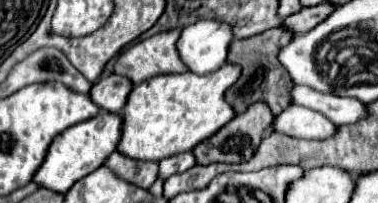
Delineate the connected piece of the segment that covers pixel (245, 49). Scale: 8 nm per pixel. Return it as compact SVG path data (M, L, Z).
M283 26L265 30L263 34L251 36L251 38L243 38L243 40L233 40L231 48L229 48L229 62L233 64L241 64L243 72L239 76L239 80L229 88L227 98L231 102L231 106L235 108L237 114L245 112L249 104L265 100L269 102L273 114L281 114L287 106L293 104L291 100L291 88L293 88L293 80L289 78L287 70L283 68L283 64L277 60L277 54L283 46L287 46L293 40L293 32L285 30Z

